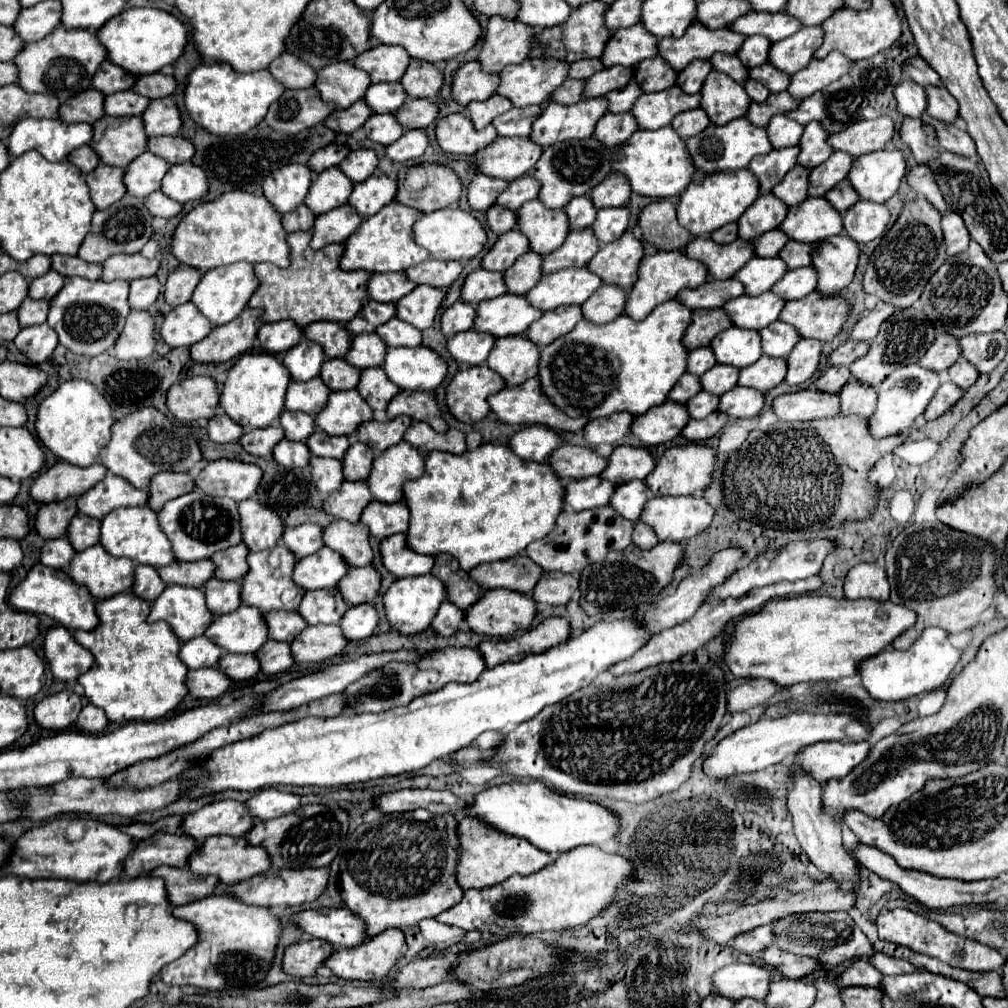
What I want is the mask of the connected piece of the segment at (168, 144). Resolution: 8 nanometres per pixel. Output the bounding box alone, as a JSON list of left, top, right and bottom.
[147,137,193,165]

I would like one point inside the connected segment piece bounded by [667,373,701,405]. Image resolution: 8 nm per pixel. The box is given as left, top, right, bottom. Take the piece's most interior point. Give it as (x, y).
(687, 386)

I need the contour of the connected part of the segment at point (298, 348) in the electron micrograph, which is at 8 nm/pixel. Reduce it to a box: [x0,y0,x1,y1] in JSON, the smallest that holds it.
[283,339,325,381]

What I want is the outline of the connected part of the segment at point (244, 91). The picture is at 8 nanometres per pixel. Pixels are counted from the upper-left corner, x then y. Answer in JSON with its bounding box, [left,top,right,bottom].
[183,63,285,135]

